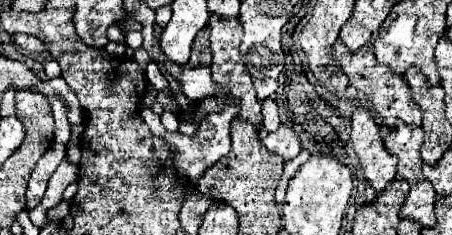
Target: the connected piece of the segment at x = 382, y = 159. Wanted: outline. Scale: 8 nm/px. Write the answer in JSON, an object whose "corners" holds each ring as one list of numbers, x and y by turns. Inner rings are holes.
{"corners":[[356,110,352,114,352,148,360,160,362,172,376,192,382,192,396,176,396,156,388,154,380,138,380,130,368,110]]}

